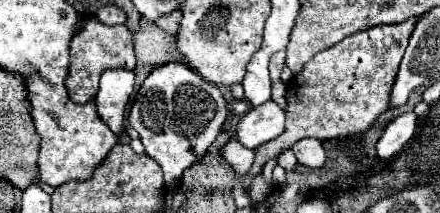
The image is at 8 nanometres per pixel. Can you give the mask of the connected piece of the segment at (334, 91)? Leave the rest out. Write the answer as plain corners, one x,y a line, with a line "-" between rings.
412,17
398,25
370,27
366,31
348,35
348,39
342,39
334,47
320,51
320,55
314,55
304,65
304,71
292,77
286,87
286,131
256,149
254,165
244,185
250,187
252,177
262,171
262,165
284,149
290,149
298,139
316,137
324,141
366,131
376,117
388,109
388,91
392,89
392,81
396,79
398,65
416,21
418,19

